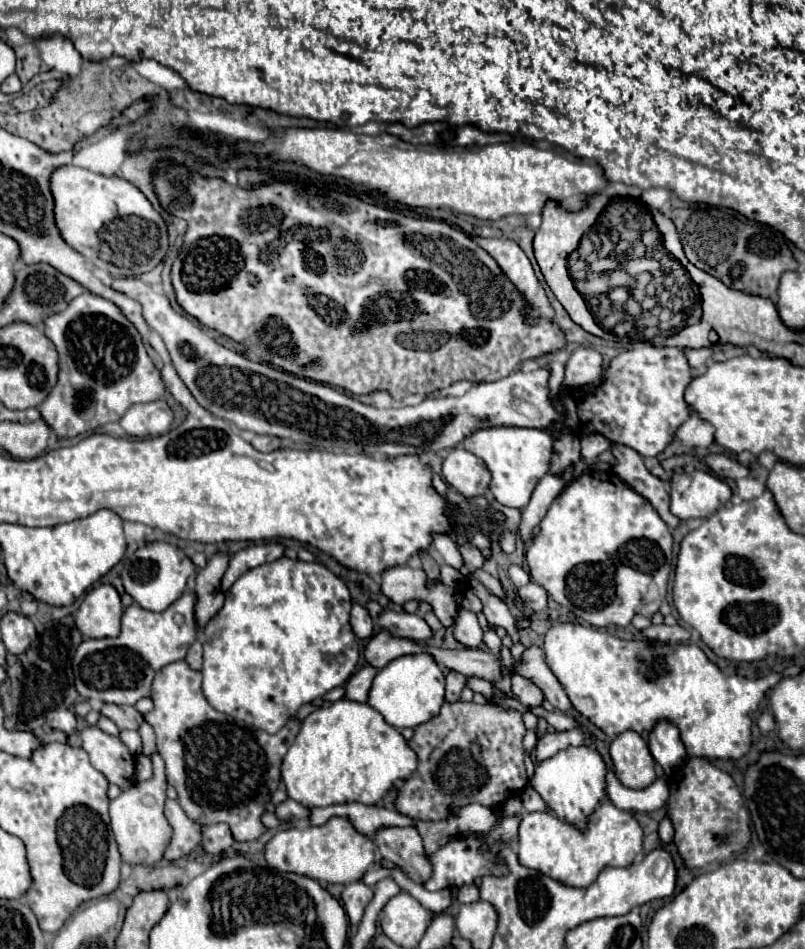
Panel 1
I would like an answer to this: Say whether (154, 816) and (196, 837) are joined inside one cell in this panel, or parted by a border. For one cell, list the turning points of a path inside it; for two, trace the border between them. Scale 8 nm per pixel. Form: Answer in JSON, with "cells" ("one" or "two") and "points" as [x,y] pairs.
{"cells":"two","points":[[163,857],[173,835],[172,826],[164,815],[167,798]]}

